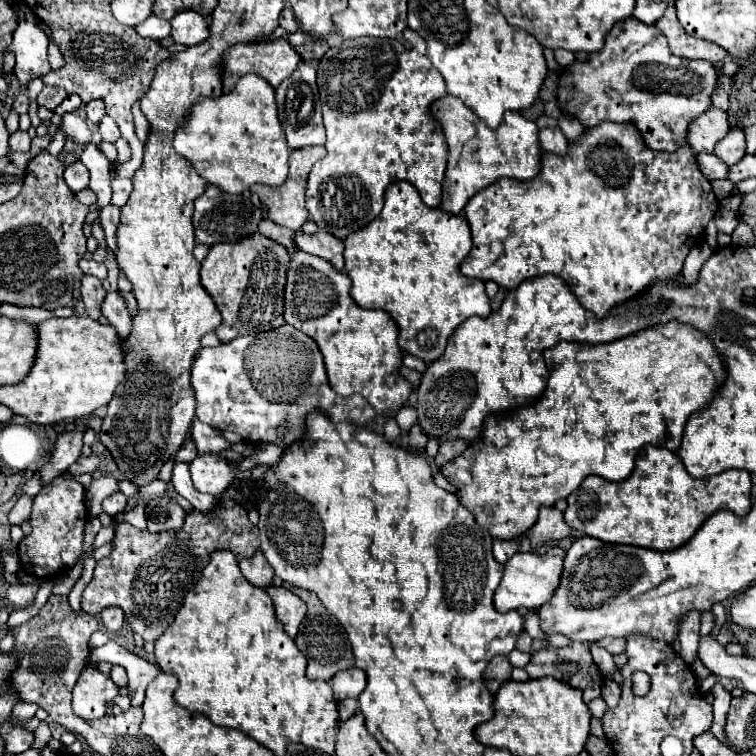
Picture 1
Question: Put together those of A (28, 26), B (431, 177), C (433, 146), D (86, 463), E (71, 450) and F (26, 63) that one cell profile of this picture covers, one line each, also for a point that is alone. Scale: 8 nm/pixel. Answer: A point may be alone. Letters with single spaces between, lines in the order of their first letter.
A F
B C
D
E

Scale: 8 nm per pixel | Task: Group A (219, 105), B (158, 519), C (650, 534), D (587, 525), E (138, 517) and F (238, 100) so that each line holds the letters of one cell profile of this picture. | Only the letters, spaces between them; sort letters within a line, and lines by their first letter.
A F
B
C D
E

